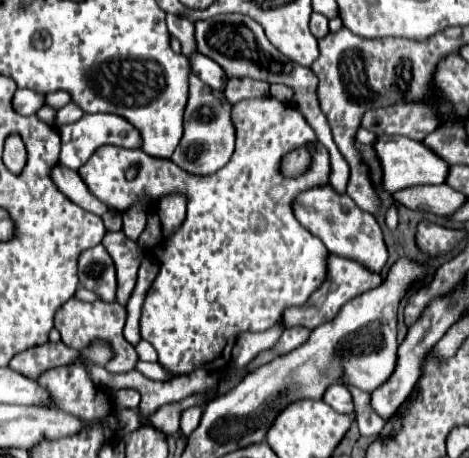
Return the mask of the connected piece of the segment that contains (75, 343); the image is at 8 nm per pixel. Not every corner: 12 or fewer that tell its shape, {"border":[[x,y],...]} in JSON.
{"border":[[71,297],[55,313],[61,341],[75,349],[97,337],[115,351],[109,373],[139,357],[123,335],[127,309]]}

